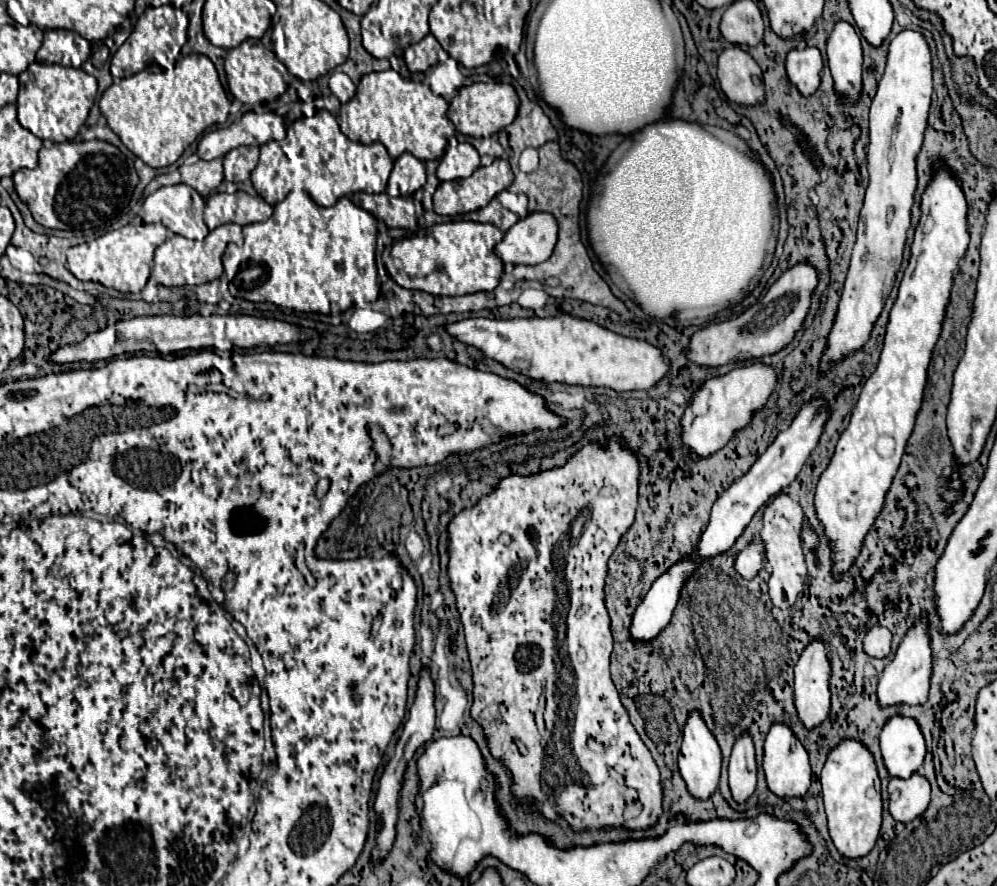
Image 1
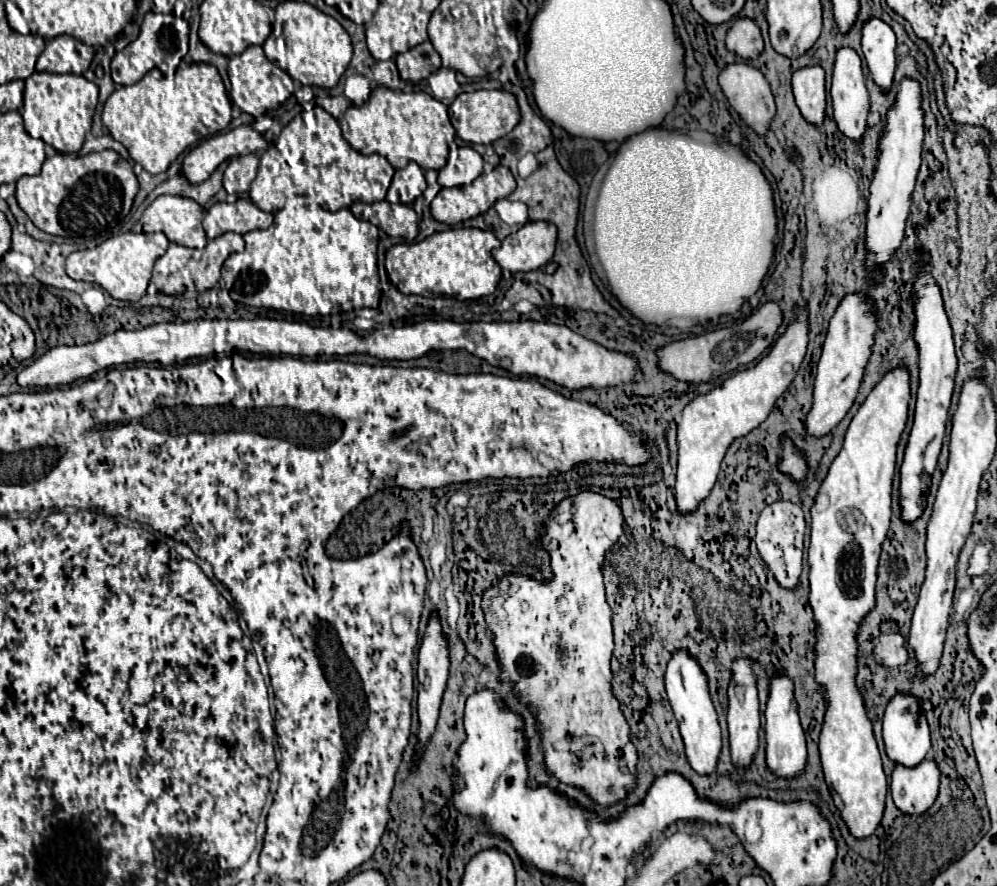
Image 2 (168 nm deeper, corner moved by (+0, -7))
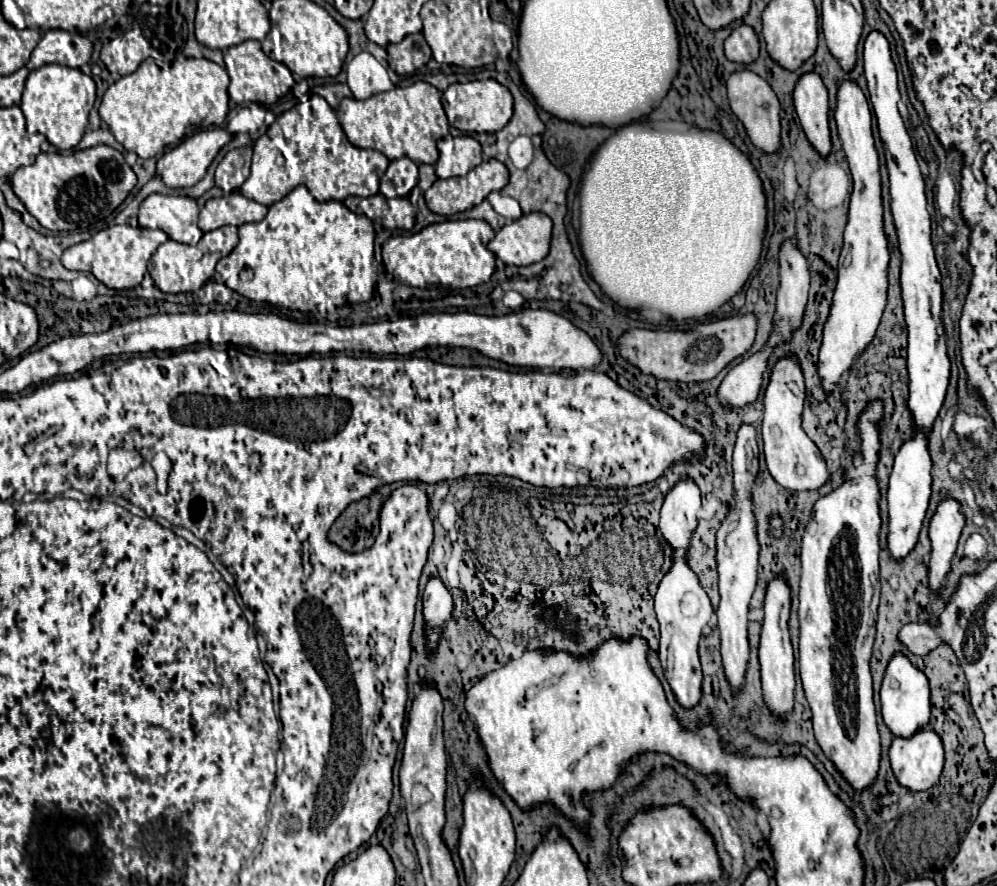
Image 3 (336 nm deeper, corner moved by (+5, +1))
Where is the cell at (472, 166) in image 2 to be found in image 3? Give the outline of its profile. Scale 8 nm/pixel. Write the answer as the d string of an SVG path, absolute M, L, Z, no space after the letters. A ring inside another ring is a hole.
M451 134L438 140L437 148L439 158L436 162L436 175L442 179L466 175L470 169L482 163L482 147L474 137L460 135L453 137Z

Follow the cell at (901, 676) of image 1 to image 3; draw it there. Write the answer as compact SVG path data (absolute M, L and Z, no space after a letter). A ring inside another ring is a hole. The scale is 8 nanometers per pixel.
M946 499L938 505L936 515L930 521L930 541L932 553L928 561L928 583L934 593L946 583L946 575L950 571L950 561L956 551L956 543L960 539L964 527L964 515L960 513L960 503L954 499Z

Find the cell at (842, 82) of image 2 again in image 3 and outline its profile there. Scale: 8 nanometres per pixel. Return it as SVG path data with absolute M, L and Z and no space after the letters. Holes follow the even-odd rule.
M842 81L838 87L838 105L836 105L836 125L842 139L844 153L848 157L854 189L850 195L848 223L844 231L844 247L840 253L838 265L838 285L834 291L834 301L830 317L824 327L824 341L820 347L820 365L818 373L822 387L834 391L840 377L850 371L854 355L860 355L866 345L872 341L876 327L880 323L886 291L888 291L888 239L884 233L882 221L882 185L878 169L878 153L870 129L870 109L862 89L852 81Z

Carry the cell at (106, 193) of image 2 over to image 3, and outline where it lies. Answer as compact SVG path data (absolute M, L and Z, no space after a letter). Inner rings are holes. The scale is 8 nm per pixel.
M96 145L84 151L74 151L74 155L62 153L40 153L36 161L28 167L20 167L12 179L12 189L26 209L38 219L38 223L50 231L98 231L110 225L114 211L136 187L136 175L124 161L124 155L108 145Z

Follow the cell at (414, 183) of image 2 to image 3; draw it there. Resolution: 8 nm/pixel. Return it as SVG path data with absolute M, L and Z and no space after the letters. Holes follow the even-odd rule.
M408 157L390 161L380 178L379 192L388 198L407 196L418 185L418 165Z

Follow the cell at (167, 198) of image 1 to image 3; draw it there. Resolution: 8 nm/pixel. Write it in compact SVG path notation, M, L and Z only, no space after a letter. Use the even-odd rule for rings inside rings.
M150 195L138 210L140 227L162 229L170 239L186 245L196 245L202 237L198 229L198 205L190 197L180 195Z

